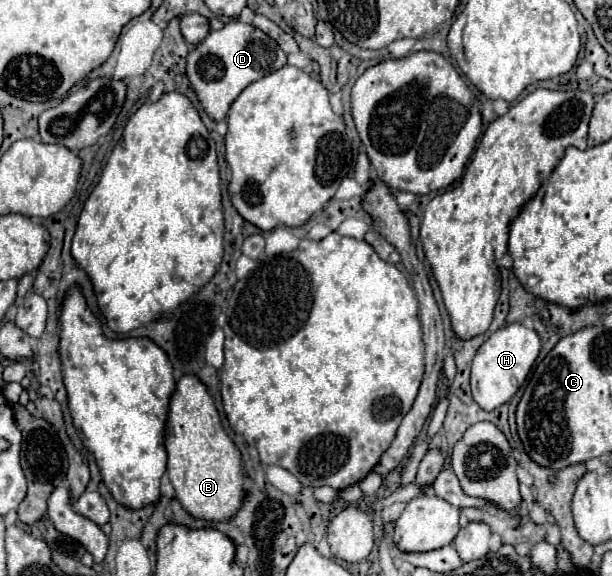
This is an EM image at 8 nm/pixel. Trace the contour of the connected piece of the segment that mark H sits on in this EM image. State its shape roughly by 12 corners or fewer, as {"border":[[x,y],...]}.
{"border":[[522,323],[500,327],[472,361],[474,401],[508,403],[524,383],[540,337]]}

